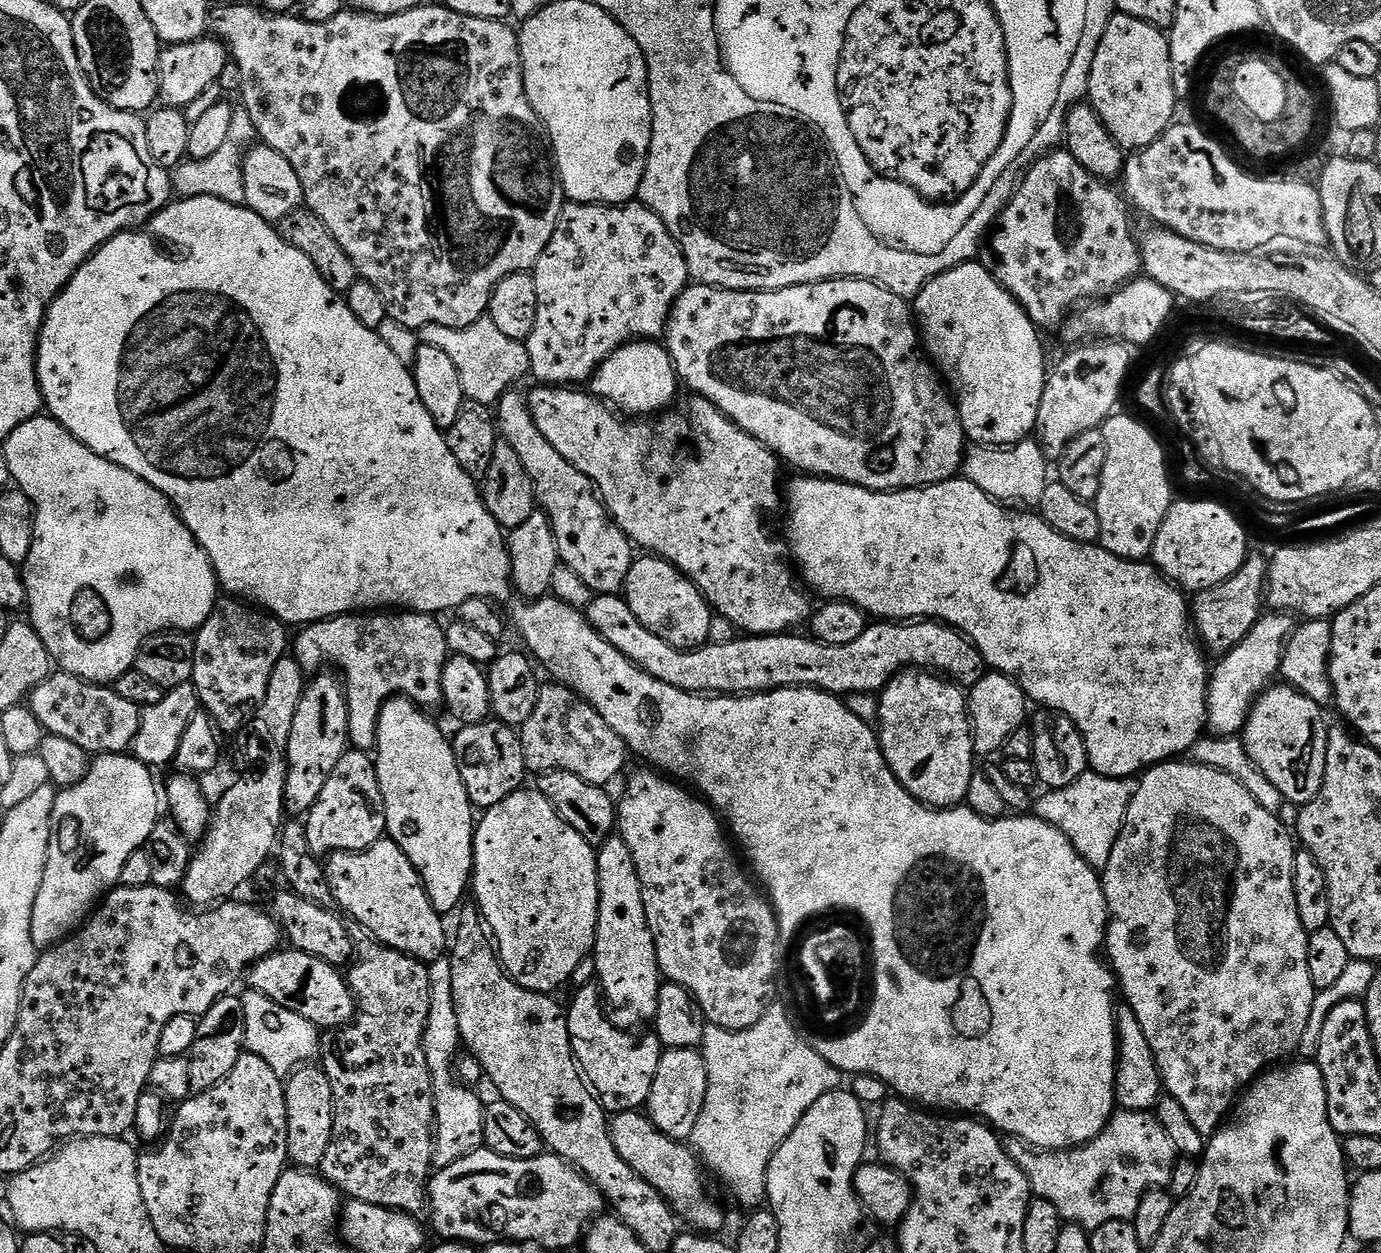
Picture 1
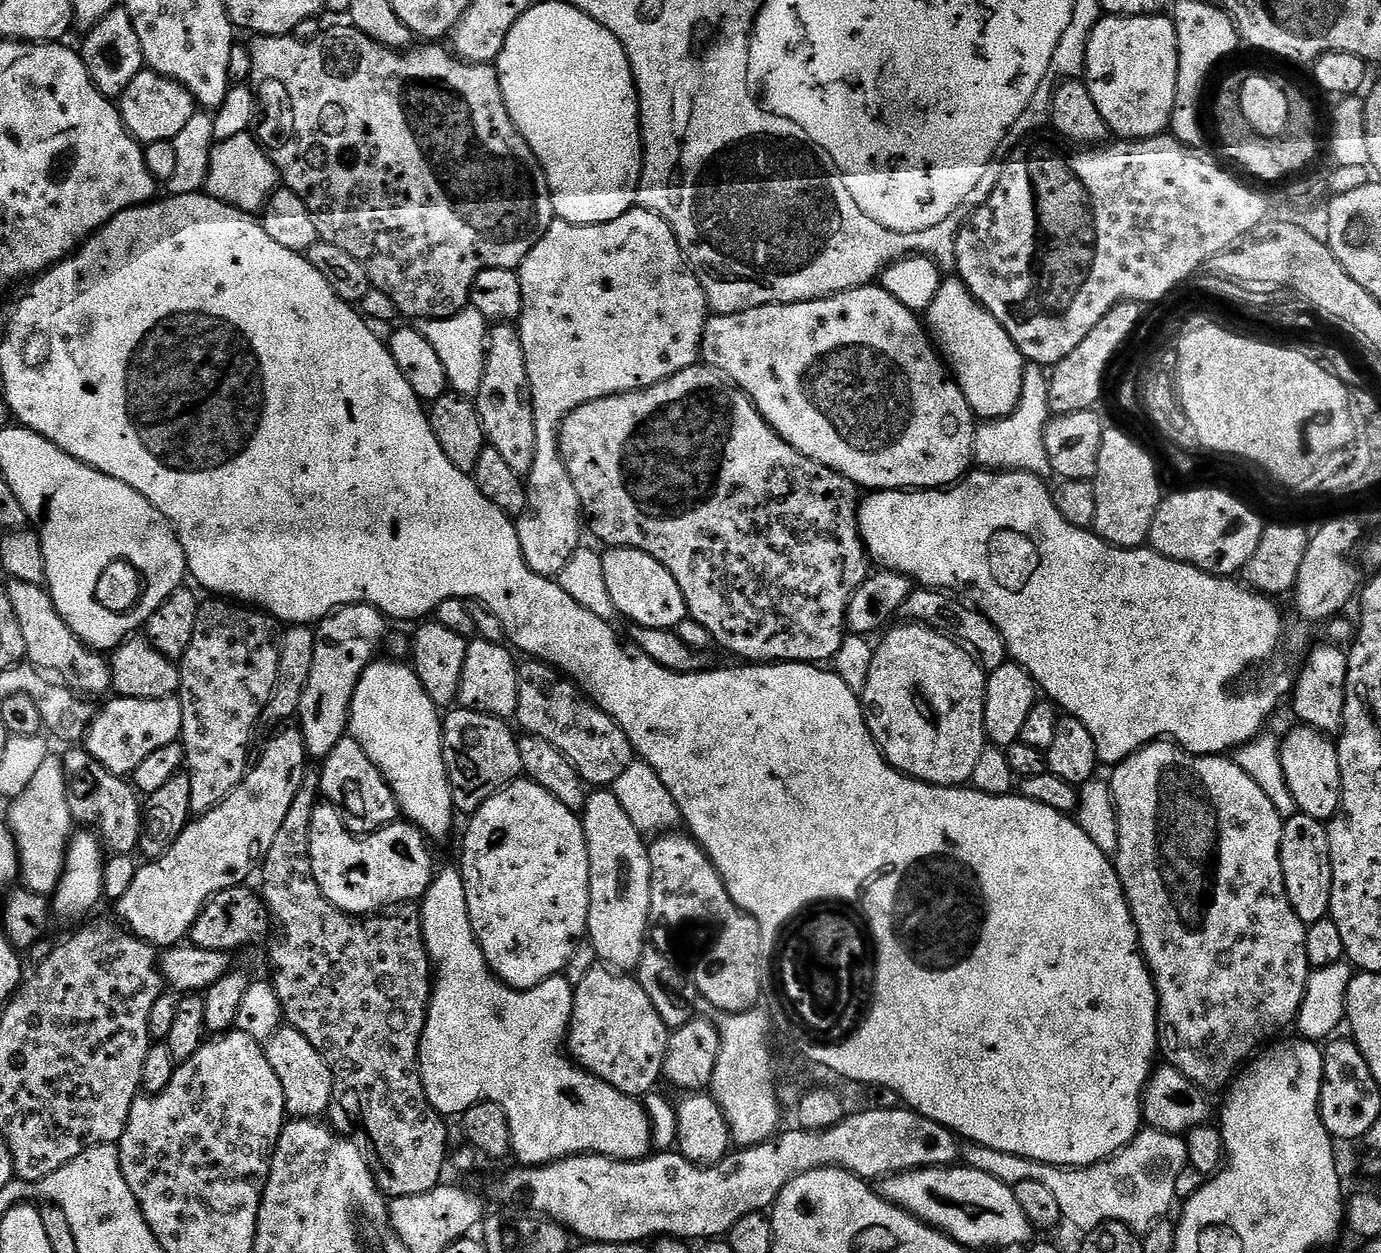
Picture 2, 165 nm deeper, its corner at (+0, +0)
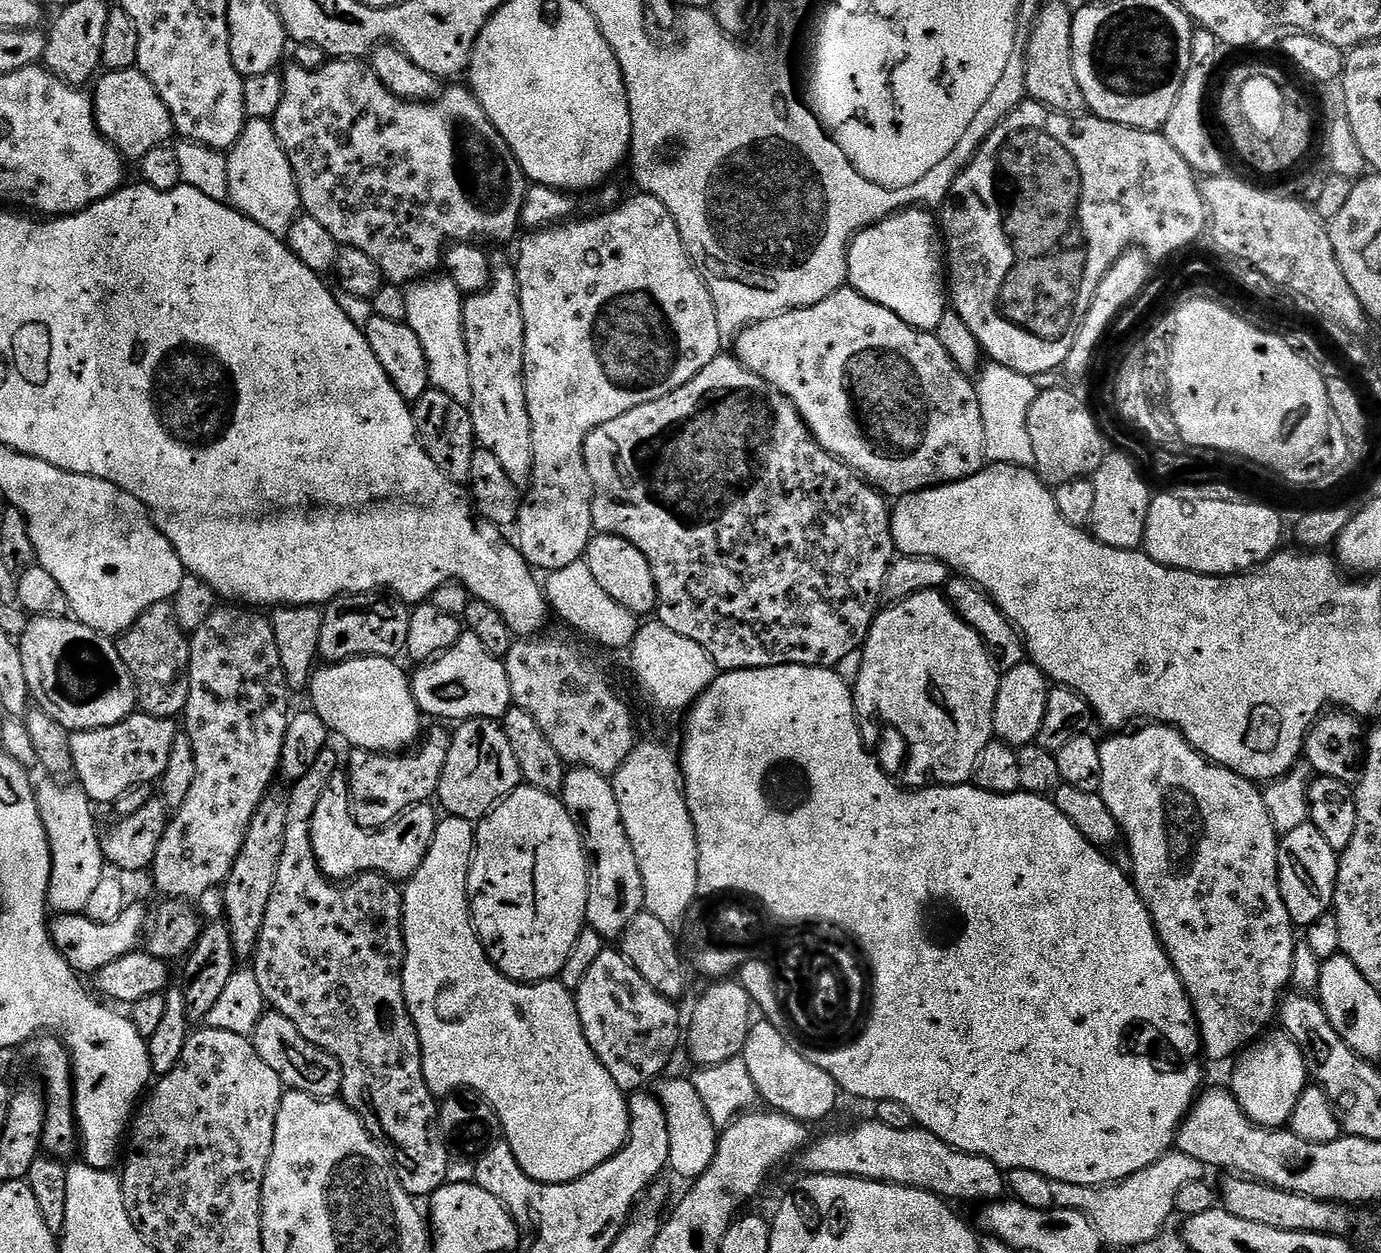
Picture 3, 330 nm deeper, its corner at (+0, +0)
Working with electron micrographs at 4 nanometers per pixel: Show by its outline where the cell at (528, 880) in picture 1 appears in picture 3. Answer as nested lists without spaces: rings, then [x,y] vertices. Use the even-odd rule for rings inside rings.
[[[521,786],[515,788],[505,800],[500,801],[483,820],[475,825],[476,851],[472,854],[472,865],[468,875],[468,899],[472,910],[472,924],[476,928],[476,937],[482,942],[488,961],[506,978],[517,984],[538,984],[542,980],[559,977],[562,966],[566,966],[566,958],[570,958],[570,950],[574,950],[574,942],[578,942],[578,934],[586,927],[586,898],[588,897],[588,853],[584,851],[584,838],[580,835],[580,826],[566,810],[560,796],[551,796],[537,788]]]

